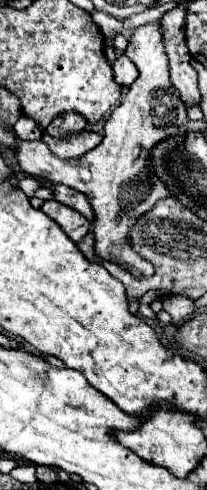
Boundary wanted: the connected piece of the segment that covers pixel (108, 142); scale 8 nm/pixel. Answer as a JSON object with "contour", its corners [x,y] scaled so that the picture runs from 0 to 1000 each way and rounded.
{"contour":[[[768,43],[700,47],[643,63],[623,76],[604,112],[652,129],[671,157],[623,178],[585,214],[507,247],[498,288],[391,316],[382,324],[285,324],[208,288],[82,288],[82,329],[101,345],[159,361],[227,365],[246,373],[324,378],[420,402],[459,435],[449,447],[449,512],[478,529],[556,537],[614,549],[643,565],[700,569],[749,557],[749,545],[662,520],[623,496],[623,471],[652,451],[700,439],[768,406],[826,402],[826,386],[797,369],[749,361],[720,337],[729,308],[758,292],[807,280],[845,280],[865,259],[913,251],[903,222],[855,194],[855,182],[816,165],[816,124],[787,96],[787,71]]]}

